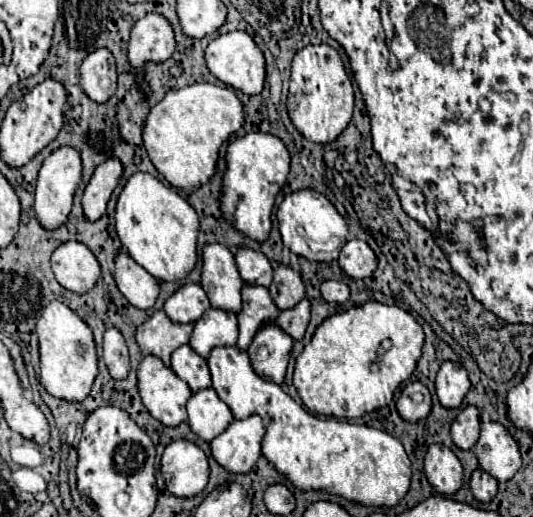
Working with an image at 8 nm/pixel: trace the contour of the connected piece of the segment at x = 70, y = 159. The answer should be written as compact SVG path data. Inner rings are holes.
M60 147L58 151L54 151L42 165L40 173L38 173L38 181L36 181L36 197L34 197L34 213L38 223L48 229L54 231L56 227L62 227L70 215L72 209L72 199L74 193L80 185L82 179L82 161L76 149L72 147Z

